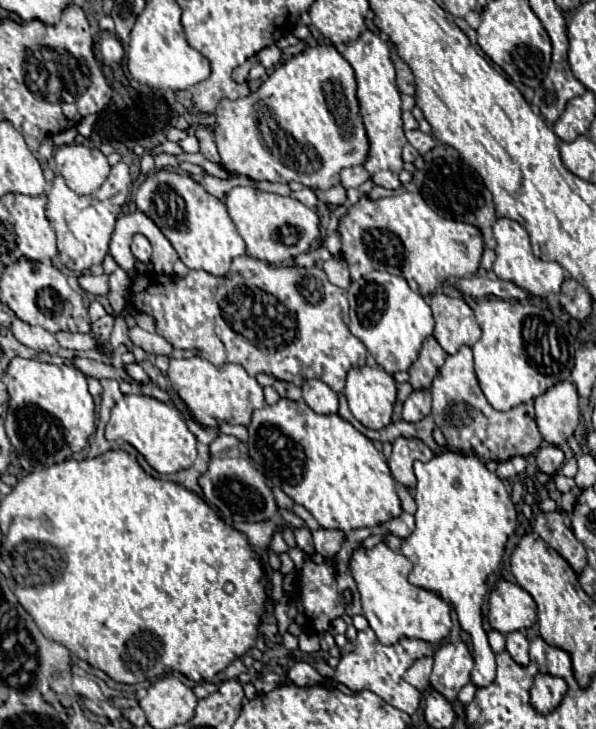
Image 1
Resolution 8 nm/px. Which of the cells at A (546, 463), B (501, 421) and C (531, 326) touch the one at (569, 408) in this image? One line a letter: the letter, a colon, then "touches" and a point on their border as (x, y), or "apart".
A: touches (554, 444)
B: touches (539, 431)
C: touches (549, 387)

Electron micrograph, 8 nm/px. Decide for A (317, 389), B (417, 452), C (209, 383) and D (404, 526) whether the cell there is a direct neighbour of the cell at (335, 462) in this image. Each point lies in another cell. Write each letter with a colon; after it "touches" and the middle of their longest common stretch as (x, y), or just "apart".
A: touches (316, 411)
B: touches (390, 471)
C: touches (252, 412)
D: touches (392, 518)

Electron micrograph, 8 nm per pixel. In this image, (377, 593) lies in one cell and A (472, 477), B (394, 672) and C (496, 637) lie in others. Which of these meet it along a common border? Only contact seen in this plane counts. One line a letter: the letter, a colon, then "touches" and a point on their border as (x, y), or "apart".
A: touches (422, 586)
B: touches (398, 640)
C: apart

